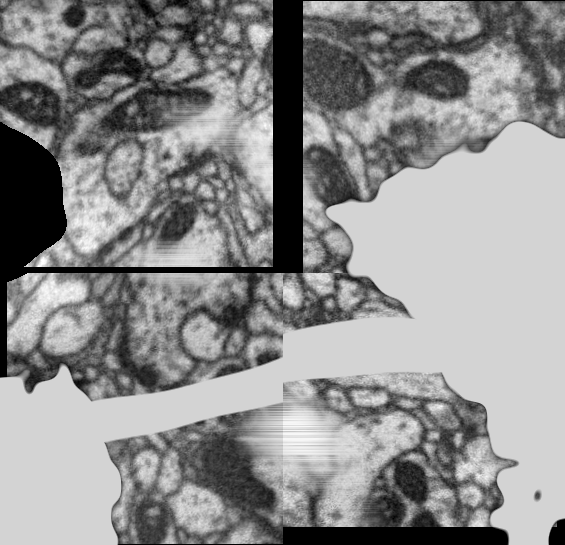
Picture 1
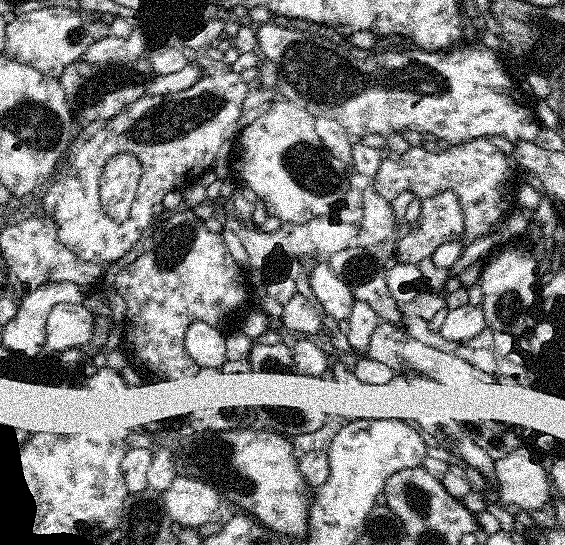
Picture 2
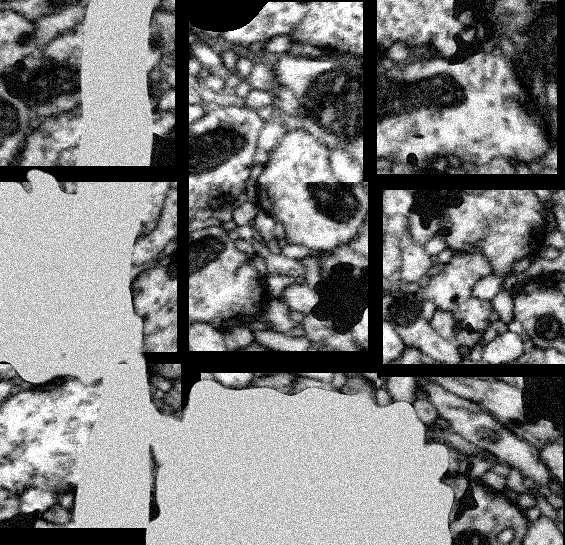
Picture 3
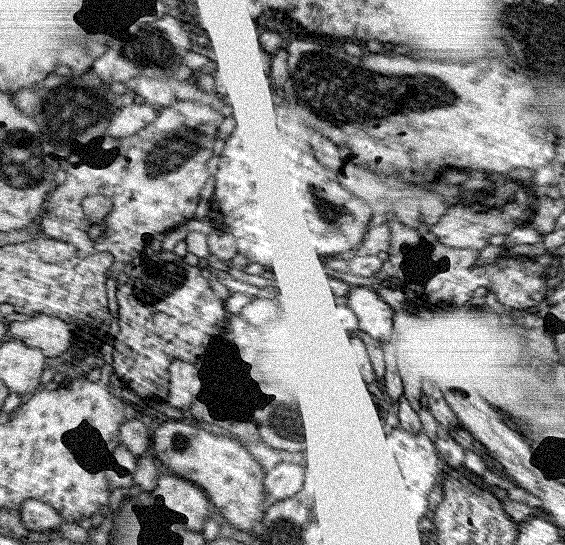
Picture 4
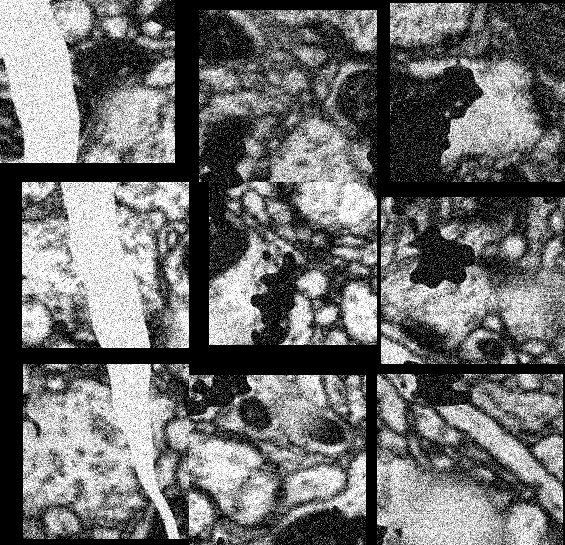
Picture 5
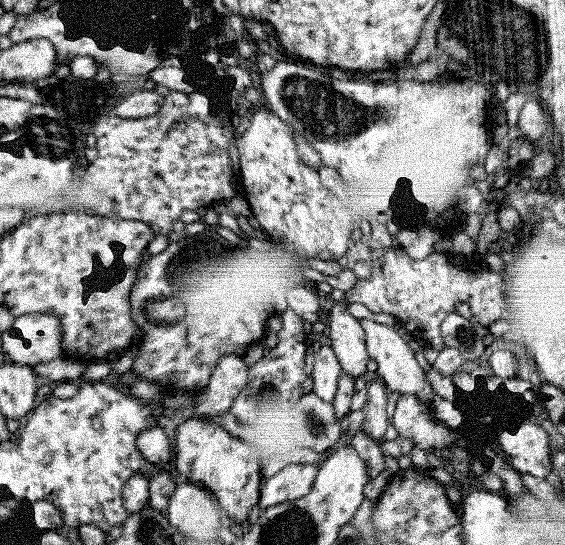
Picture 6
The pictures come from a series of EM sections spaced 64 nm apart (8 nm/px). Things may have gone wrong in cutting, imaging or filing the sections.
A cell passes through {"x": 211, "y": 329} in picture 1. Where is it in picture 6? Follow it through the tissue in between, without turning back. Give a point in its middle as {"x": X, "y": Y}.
{"x": 229, "y": 380}

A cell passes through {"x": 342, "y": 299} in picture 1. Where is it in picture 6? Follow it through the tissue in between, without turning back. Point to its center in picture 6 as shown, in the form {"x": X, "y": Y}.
{"x": 374, "y": 419}

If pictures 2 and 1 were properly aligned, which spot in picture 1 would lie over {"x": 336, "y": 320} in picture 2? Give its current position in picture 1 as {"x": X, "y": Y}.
{"x": 323, "y": 300}

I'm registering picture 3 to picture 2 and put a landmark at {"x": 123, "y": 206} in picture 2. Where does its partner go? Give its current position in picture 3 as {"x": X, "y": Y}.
{"x": 153, "y": 213}

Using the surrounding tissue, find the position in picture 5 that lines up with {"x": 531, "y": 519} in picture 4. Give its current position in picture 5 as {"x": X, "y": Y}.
{"x": 517, "y": 505}

